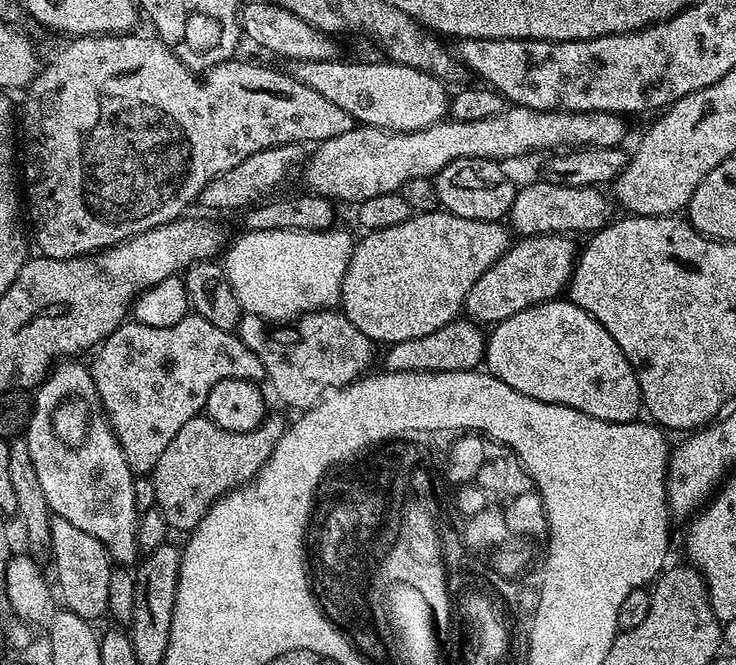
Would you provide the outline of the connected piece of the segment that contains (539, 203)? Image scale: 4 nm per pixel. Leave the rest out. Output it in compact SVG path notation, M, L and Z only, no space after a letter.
M541 178L533 184L517 187L514 202L508 215L511 231L517 237L550 236L553 234L591 234L605 228L613 219L613 201L603 187L587 184L570 186L556 184L553 180Z

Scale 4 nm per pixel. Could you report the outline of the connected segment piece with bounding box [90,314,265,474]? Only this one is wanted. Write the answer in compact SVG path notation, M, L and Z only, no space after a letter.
M195 314L183 316L169 328L125 322L100 341L94 355L96 357L90 363L94 386L100 395L104 413L125 452L126 462L136 474L151 473L158 458L162 458L162 450L170 446L170 438L174 438L174 434L178 434L178 430L182 430L190 418L204 412L206 398L210 390L218 386L218 382L230 378L253 382L265 379L258 354L243 344L236 332L218 330L214 322L206 322L206 318Z

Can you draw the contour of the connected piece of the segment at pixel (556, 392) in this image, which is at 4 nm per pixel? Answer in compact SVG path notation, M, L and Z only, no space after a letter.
M570 298L543 300L540 304L530 306L526 310L522 310L518 314L514 314L510 318L503 320L500 324L495 325L486 336L484 364L486 365L487 371L498 377L502 382L506 382L506 386L514 386L514 390L518 390L518 394L526 394L530 398L538 398L538 402L550 402L551 404L570 406L582 414L590 414L590 418L625 424L626 422L637 419L642 412L638 378L636 377L635 370L630 366L626 354L622 354L622 346L618 346L618 342L614 342L614 338L606 330L606 326L602 326L602 322L598 322L586 310L582 310L577 306Z

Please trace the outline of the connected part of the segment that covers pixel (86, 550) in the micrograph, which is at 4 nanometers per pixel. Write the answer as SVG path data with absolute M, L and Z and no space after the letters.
M53 515L52 521L50 522L50 542L52 543L52 551L50 553L50 556L51 559L56 559L56 580L58 583L60 583L60 590L58 586L58 596L59 599L62 601L63 607L72 611L78 616L78 618L82 618L89 622L96 622L96 619L98 619L100 615L104 616L105 613L107 613L108 599L110 598L109 579L112 569L114 567L114 563L111 557L109 556L107 549L105 548L104 544L98 540L98 538L94 538L90 534L86 534L86 532L83 530L78 530L78 528L75 527L73 523L68 522L67 520L65 520L65 518L58 517L55 515Z

